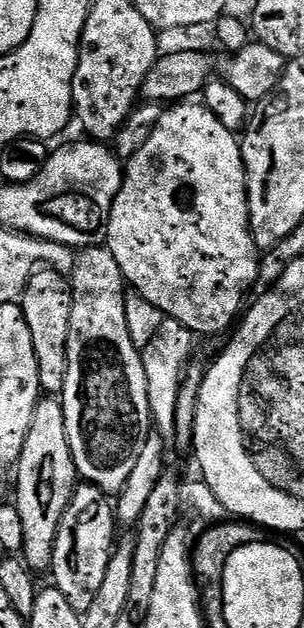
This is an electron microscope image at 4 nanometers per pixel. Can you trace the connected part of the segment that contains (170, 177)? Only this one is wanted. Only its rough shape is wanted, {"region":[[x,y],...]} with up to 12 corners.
{"region":[[198,101],[126,159],[105,245],[196,336],[259,275],[236,131]]}

